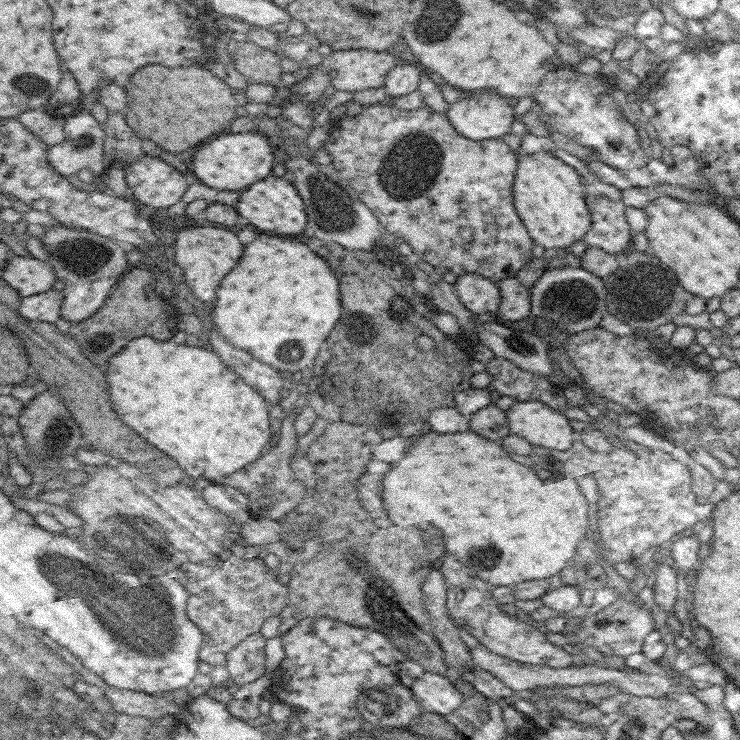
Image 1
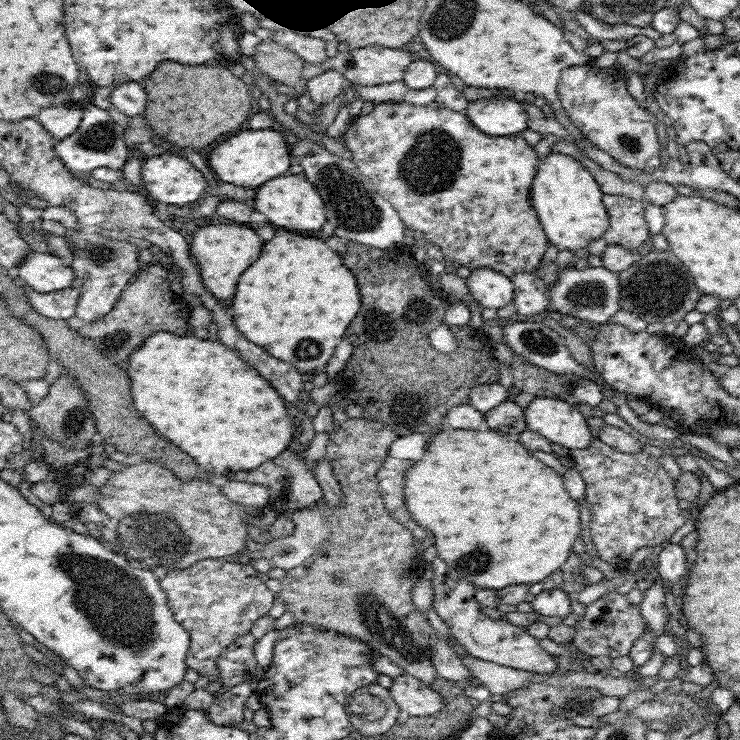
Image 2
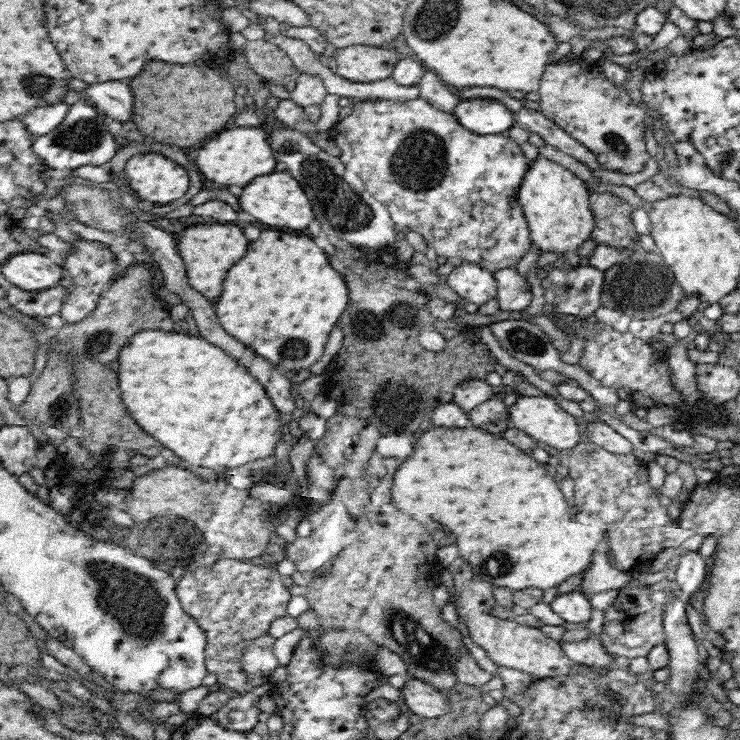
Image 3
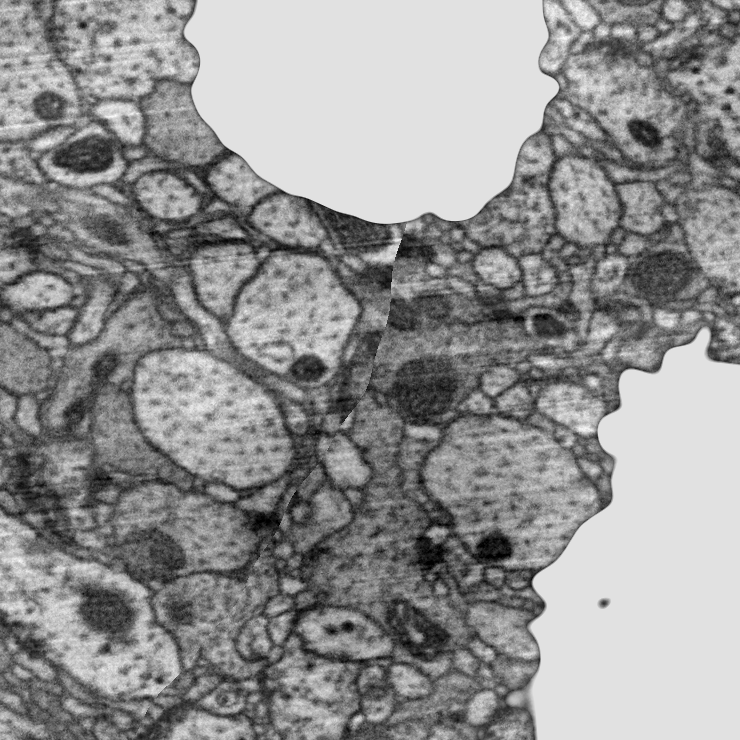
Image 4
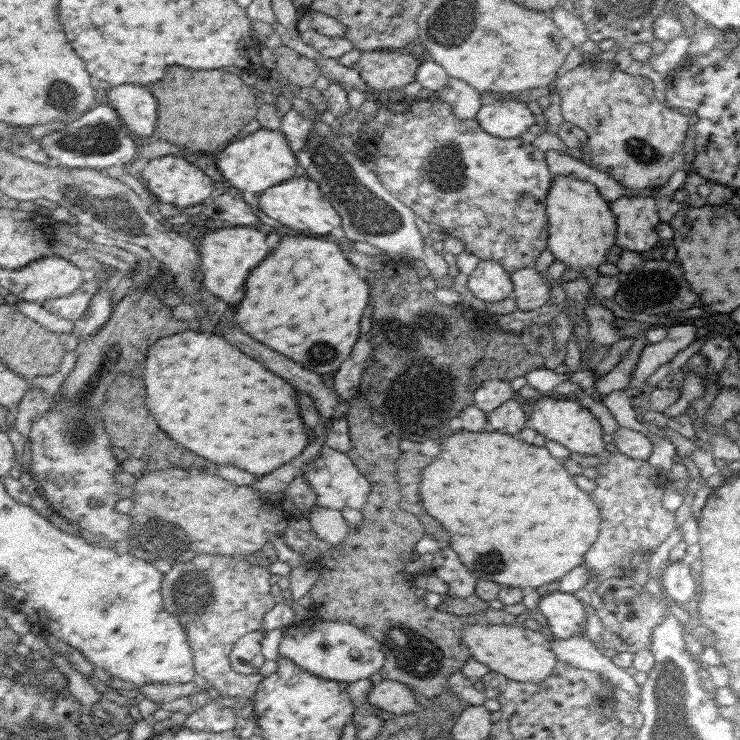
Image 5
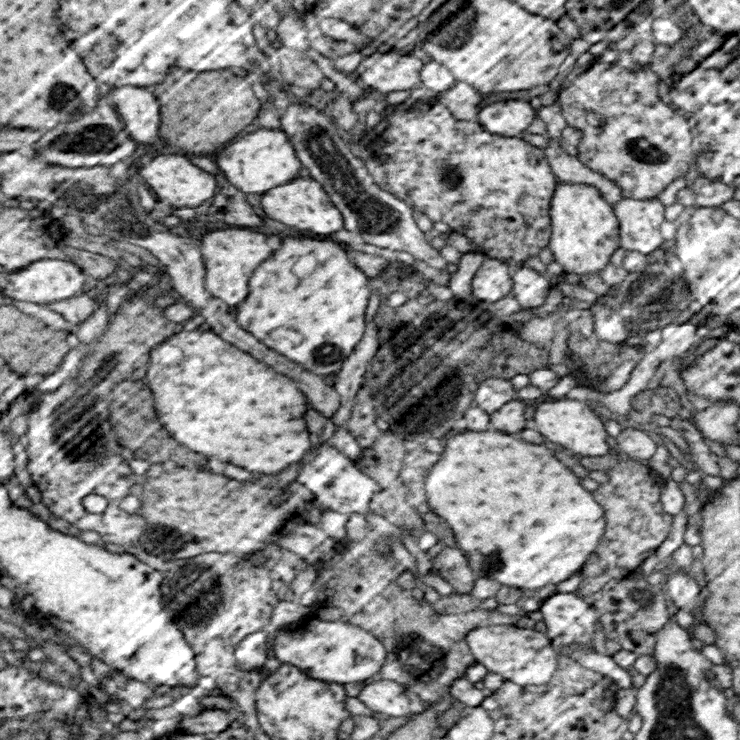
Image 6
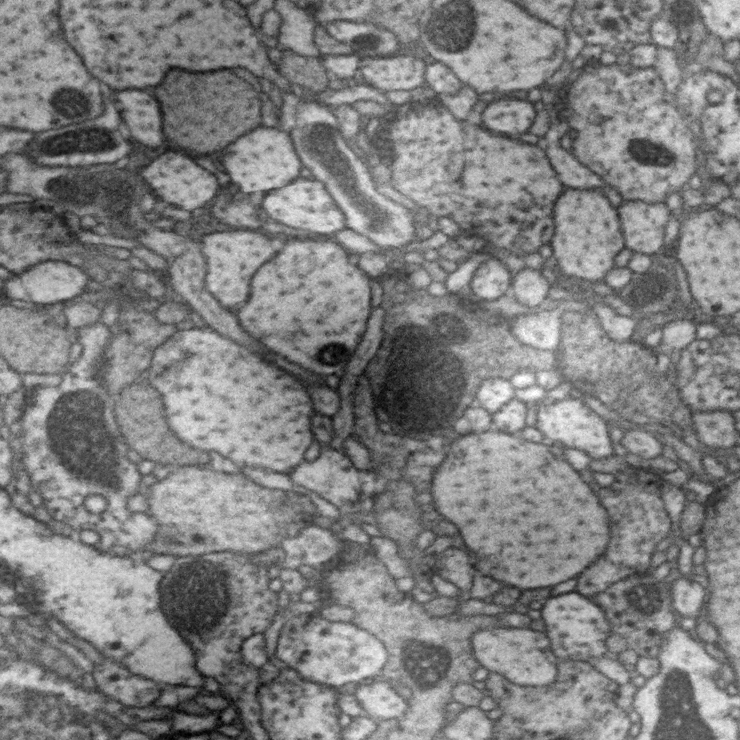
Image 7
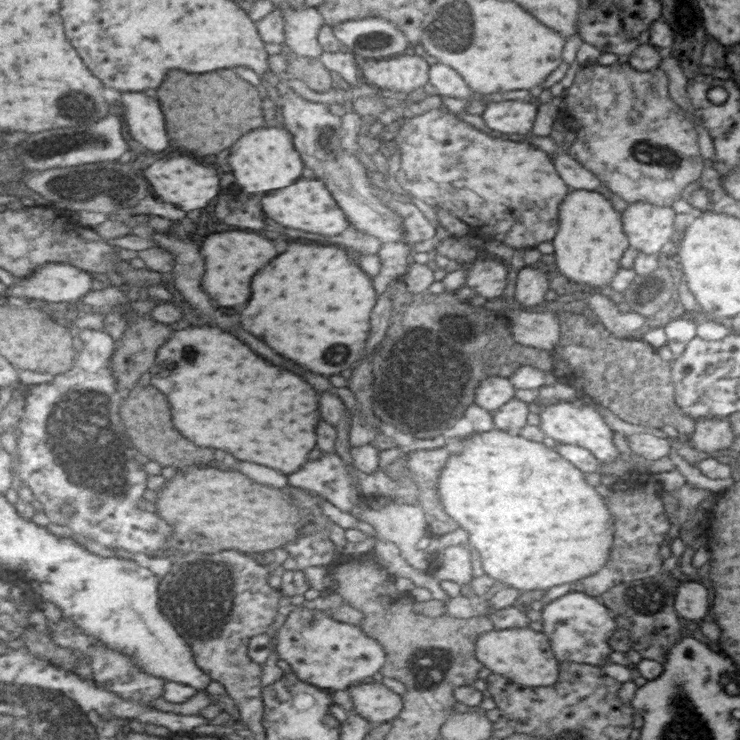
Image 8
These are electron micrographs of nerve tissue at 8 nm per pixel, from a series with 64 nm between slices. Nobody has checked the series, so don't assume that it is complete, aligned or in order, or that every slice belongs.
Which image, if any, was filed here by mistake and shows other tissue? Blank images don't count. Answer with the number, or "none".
none

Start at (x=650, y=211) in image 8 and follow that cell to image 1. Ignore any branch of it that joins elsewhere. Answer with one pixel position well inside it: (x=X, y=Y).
(x=608, y=232)

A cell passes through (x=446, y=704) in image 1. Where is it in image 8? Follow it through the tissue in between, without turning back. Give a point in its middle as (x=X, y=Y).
(x=372, y=701)

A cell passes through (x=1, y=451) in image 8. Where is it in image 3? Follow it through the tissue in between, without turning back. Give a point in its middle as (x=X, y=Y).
(x=17, y=446)

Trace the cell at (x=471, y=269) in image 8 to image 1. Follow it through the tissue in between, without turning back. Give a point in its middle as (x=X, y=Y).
(x=477, y=294)

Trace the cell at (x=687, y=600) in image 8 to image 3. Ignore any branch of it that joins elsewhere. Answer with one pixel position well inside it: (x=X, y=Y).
(x=690, y=572)

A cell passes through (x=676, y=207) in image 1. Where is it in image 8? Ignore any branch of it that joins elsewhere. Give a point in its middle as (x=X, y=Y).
(x=729, y=268)

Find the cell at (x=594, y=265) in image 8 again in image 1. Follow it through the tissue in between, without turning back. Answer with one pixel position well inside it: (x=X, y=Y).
(x=548, y=197)

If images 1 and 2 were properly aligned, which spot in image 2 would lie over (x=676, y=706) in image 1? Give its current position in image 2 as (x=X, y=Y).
(x=661, y=710)

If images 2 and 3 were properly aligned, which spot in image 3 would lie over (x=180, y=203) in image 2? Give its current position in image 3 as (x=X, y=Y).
(x=163, y=201)

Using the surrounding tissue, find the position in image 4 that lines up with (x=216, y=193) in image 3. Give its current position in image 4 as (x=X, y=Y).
(x=225, y=211)

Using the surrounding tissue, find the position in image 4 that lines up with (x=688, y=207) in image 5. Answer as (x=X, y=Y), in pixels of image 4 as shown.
(x=696, y=191)

